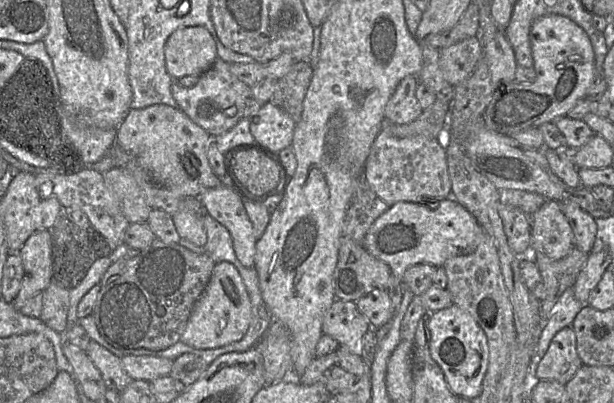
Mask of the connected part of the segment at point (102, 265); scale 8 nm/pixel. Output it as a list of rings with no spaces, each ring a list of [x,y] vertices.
[[[123,244],[114,249],[109,256],[96,260],[81,283],[75,288],[69,290],[70,304],[67,315],[68,327],[73,326],[74,324],[79,324],[77,307],[80,300],[91,288],[100,283],[104,273],[113,262],[119,258],[123,258],[121,256],[127,255],[128,248],[129,247],[127,245]]]

